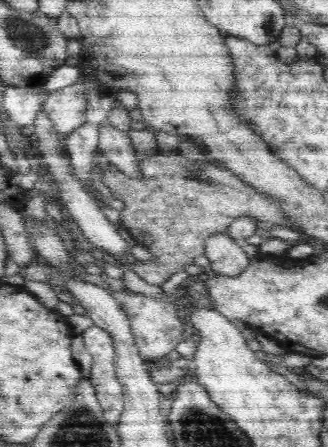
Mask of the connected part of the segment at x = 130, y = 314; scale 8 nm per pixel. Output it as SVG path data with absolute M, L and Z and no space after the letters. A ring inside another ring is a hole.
M111 291L111 295L121 306L121 311L125 313L129 321L132 340L134 340L137 351L140 352L141 359L150 361L157 357L164 357L184 340L182 333L187 332L182 329L182 321L178 319L176 309L168 297L152 299L144 295L130 295L130 291L124 291L124 293Z

